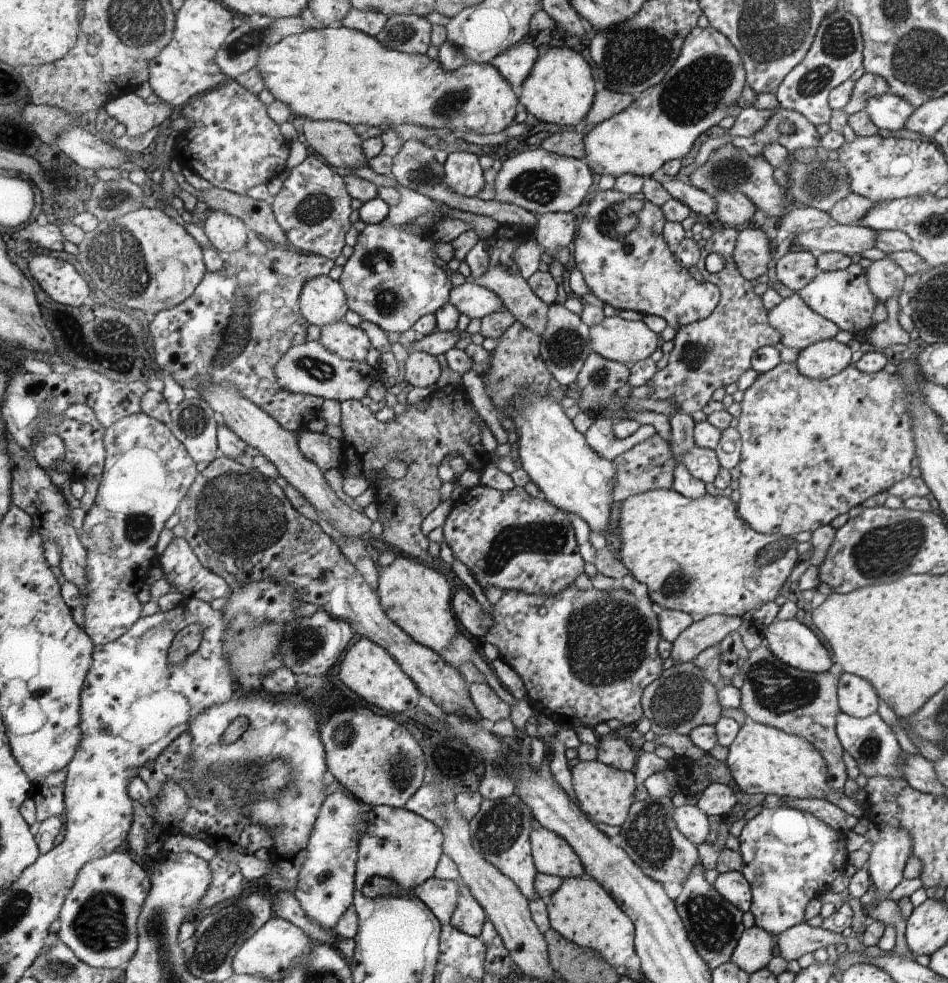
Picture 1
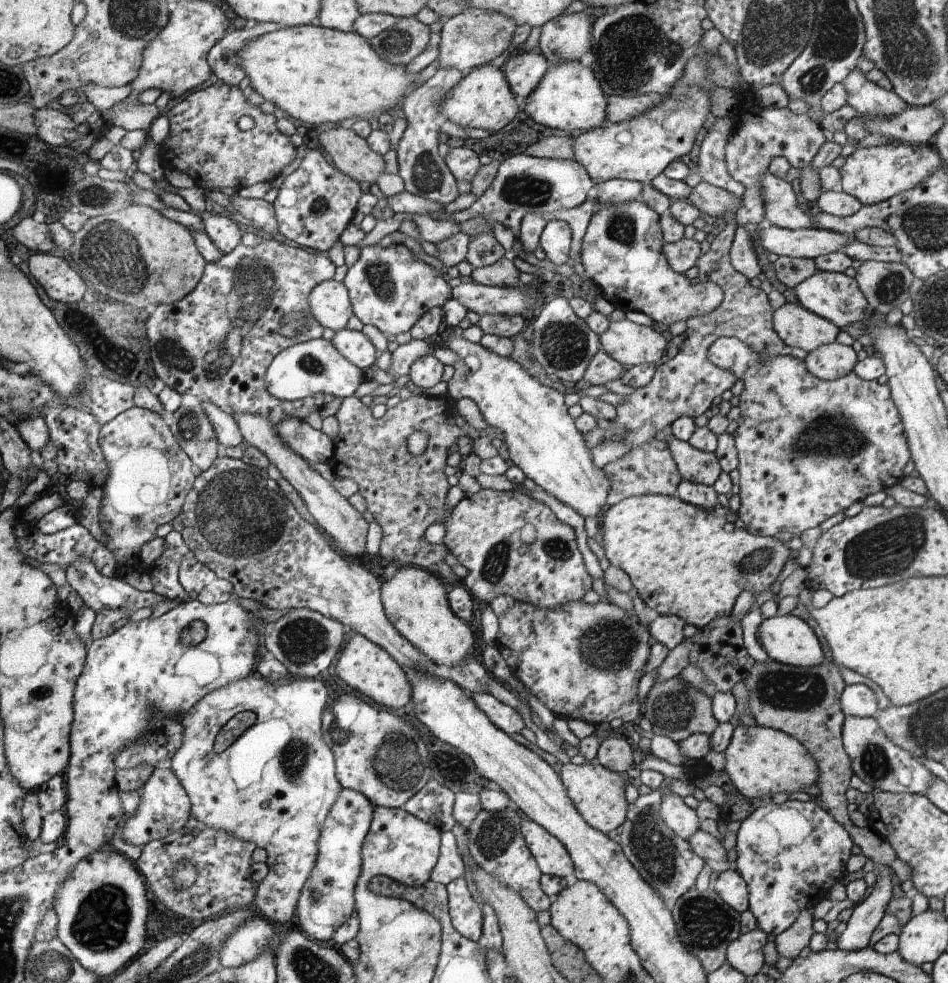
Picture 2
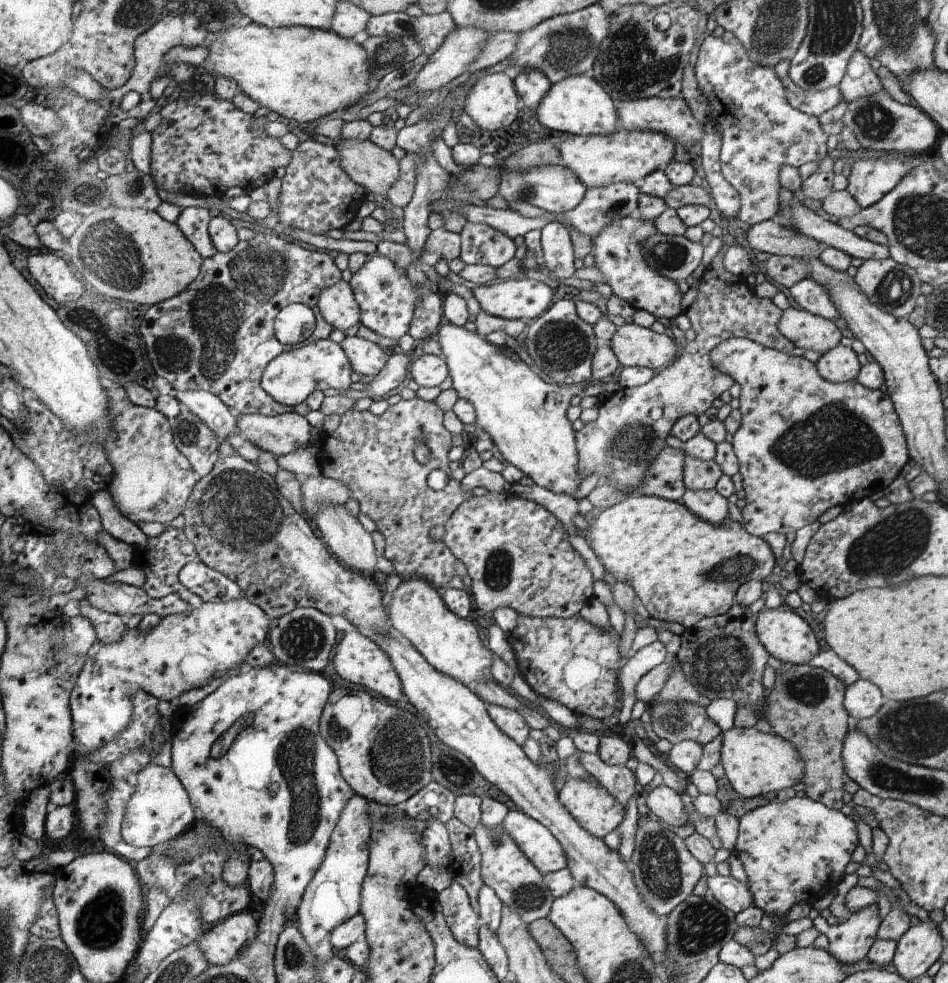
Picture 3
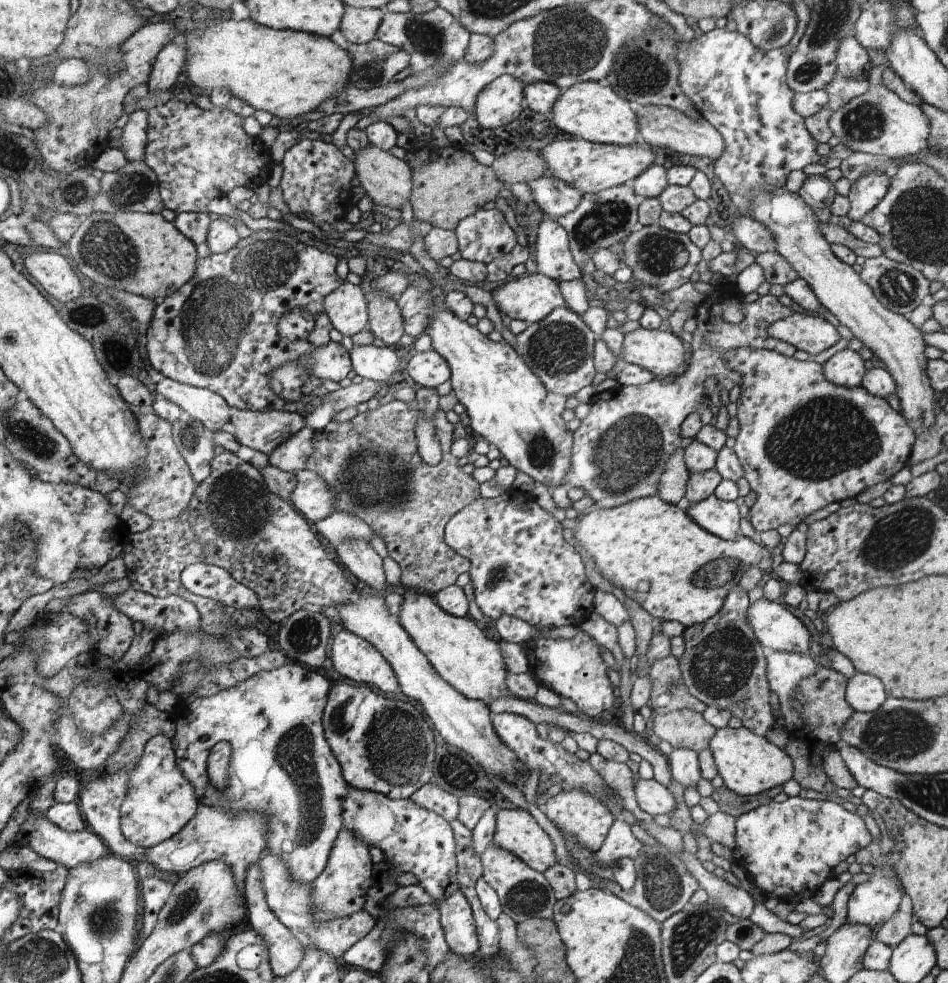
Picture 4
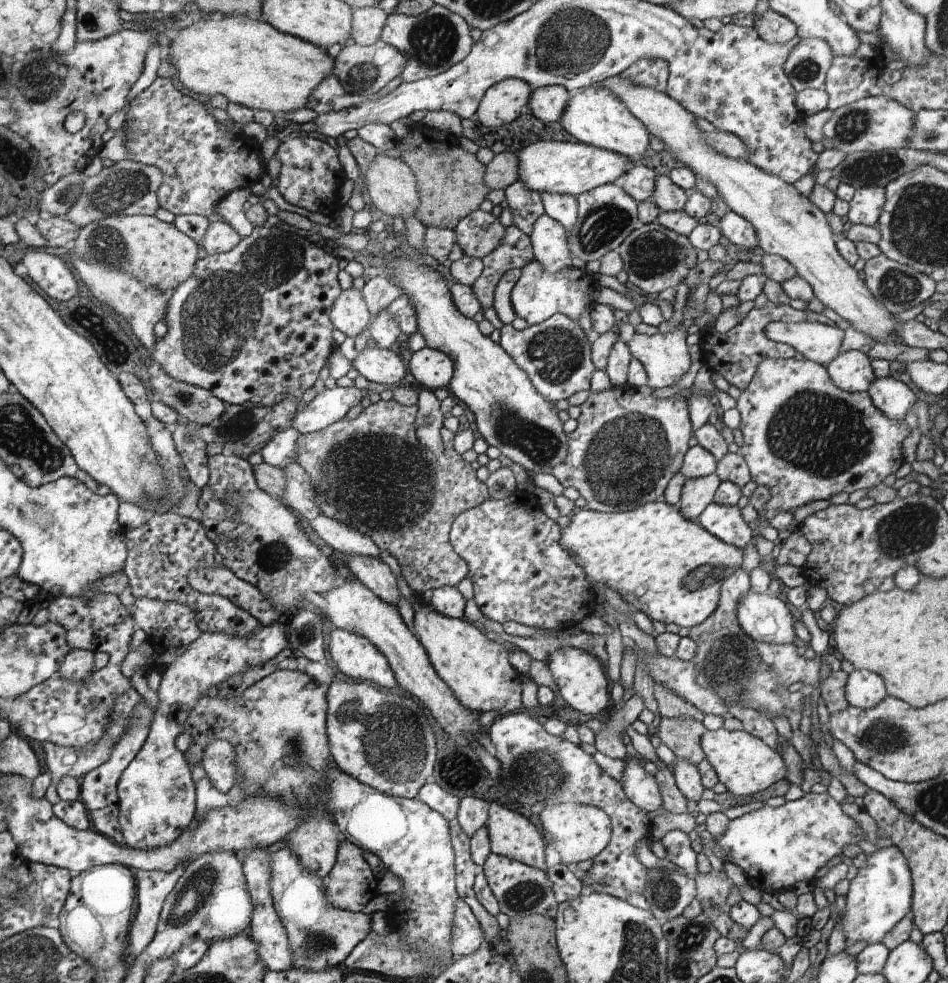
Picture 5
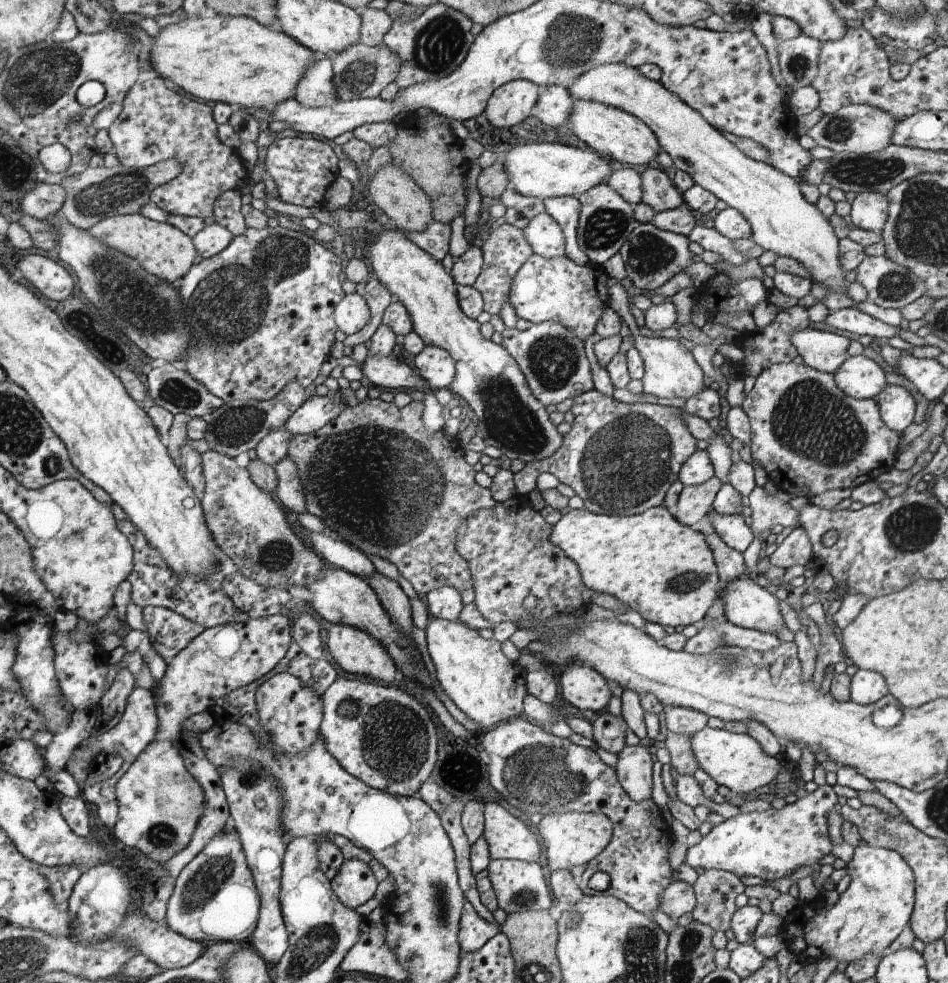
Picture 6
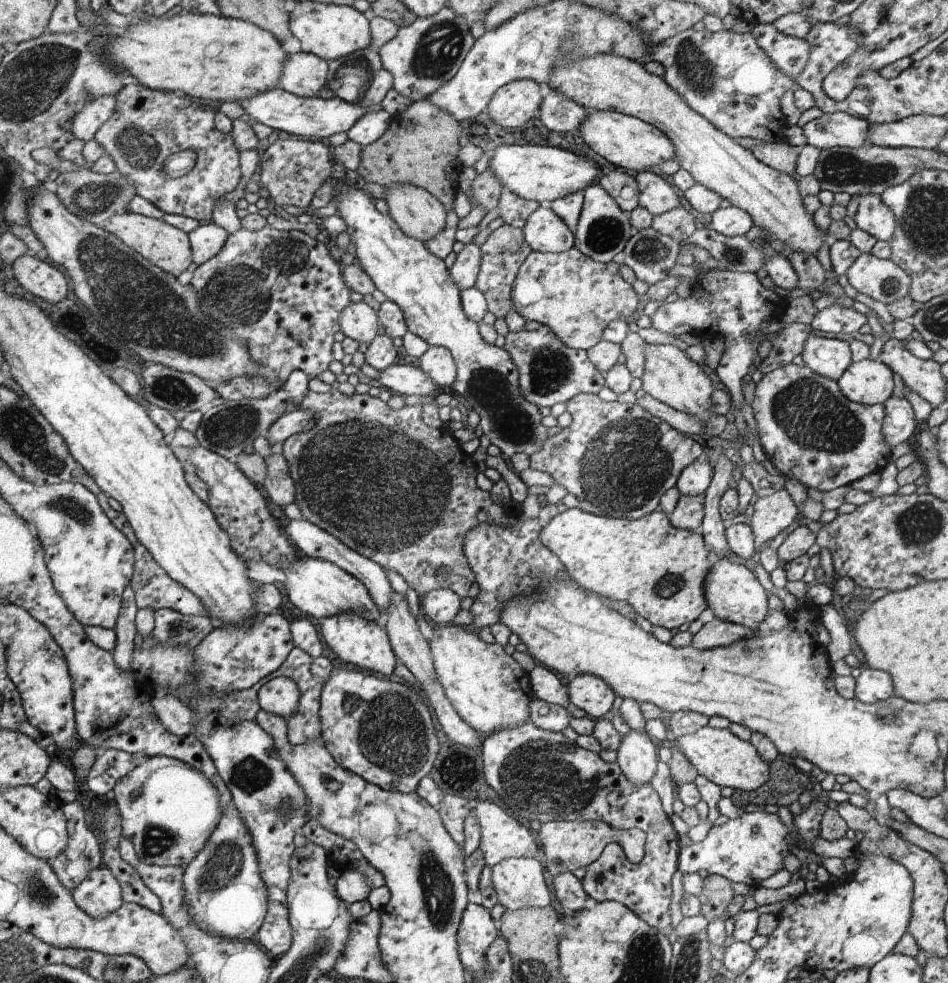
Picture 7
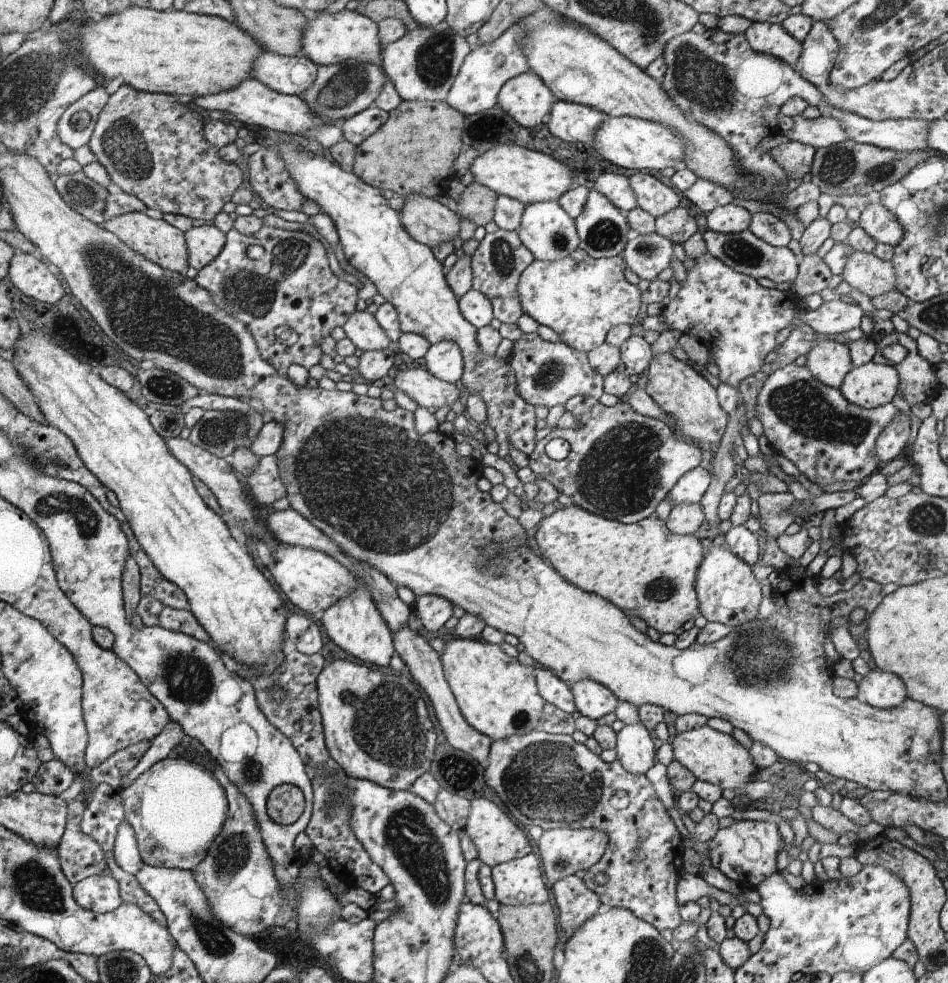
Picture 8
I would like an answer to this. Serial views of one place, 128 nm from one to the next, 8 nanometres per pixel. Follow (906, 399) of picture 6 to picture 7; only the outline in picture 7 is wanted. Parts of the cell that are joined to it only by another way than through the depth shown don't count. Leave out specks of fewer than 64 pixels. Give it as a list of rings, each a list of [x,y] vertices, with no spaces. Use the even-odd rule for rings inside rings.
[[[894,394],[884,402],[884,420],[882,434],[888,446],[888,451],[904,444],[912,438],[916,430],[916,418],[912,405],[904,397]]]

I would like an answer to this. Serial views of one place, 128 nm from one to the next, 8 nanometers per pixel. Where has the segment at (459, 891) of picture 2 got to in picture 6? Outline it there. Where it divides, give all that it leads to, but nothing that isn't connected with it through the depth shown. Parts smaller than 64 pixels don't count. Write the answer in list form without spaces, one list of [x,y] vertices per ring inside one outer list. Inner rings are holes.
[[[465,904],[460,922],[460,945],[463,953],[480,950],[500,931],[500,926],[482,918],[473,904]]]

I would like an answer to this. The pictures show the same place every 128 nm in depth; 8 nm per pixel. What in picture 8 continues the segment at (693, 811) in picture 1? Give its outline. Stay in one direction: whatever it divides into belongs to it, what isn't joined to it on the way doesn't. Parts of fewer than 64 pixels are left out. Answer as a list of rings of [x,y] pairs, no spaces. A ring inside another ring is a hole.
[[[642,722],[623,727],[617,734],[615,751],[616,761],[634,776],[646,774],[657,763],[654,740]]]

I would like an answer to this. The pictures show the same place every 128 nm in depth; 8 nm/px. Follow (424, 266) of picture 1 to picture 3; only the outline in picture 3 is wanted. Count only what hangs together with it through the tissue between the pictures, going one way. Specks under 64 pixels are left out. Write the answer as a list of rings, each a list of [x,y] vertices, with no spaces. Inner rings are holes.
[[[384,255],[374,256],[366,260],[358,272],[354,272],[348,284],[352,285],[354,300],[360,309],[360,322],[379,335],[390,340],[399,340],[412,326],[413,315],[416,314],[418,300],[422,300],[425,292],[435,291],[444,294],[444,288],[437,285],[437,280],[428,275],[426,286],[414,286],[410,282],[407,272],[400,268],[390,258]]]

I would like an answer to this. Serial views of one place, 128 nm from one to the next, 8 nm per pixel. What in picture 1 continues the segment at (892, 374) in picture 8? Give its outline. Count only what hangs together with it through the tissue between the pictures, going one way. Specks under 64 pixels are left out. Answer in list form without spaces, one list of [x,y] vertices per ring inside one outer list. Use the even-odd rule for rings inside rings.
[[[826,339],[801,350],[795,363],[802,376],[826,380],[852,363],[852,353],[848,345]]]

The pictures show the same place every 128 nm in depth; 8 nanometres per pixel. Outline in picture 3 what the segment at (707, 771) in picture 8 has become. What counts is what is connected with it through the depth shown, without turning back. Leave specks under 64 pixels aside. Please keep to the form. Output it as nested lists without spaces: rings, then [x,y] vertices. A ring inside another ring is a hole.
[[[732,727],[722,732],[720,754],[726,778],[746,798],[793,787],[804,778],[804,760],[798,750],[776,733],[764,733],[754,727]]]

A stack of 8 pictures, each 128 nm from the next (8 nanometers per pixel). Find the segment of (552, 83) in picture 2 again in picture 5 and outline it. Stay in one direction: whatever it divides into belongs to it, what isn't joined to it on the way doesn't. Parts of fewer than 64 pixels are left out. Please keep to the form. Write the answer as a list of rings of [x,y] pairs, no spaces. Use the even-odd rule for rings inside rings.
[[[590,85],[570,93],[568,102],[562,110],[560,124],[580,142],[590,144],[600,150],[618,152],[632,161],[637,161],[650,150],[650,136],[646,125],[626,108],[626,104],[609,94],[606,88]]]

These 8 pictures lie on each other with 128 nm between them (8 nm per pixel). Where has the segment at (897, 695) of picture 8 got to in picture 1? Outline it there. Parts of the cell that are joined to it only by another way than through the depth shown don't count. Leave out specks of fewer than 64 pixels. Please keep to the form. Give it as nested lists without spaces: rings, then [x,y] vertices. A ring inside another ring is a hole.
[[[843,672],[838,682],[838,704],[841,712],[864,718],[877,713],[879,696],[869,680]]]

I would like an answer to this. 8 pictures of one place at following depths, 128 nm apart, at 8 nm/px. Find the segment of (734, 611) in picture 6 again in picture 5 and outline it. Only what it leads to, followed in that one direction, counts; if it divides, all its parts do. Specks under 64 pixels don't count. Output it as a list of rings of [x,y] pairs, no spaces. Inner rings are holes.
[[[749,590],[746,596],[740,598],[740,604],[738,604],[737,620],[740,628],[758,643],[794,644],[797,637],[794,619],[788,604],[784,604],[780,598],[768,592],[756,594]]]

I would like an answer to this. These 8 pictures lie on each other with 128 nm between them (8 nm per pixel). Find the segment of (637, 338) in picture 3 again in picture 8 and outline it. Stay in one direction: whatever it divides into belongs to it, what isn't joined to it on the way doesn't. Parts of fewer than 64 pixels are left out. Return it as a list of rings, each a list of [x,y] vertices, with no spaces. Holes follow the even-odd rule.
[[[672,352],[655,355],[642,379],[642,385],[648,396],[668,416],[672,416],[677,434],[686,436],[696,444],[703,443],[708,448],[710,444],[720,442],[726,432],[728,414],[722,406],[718,406],[716,388],[710,386],[686,361],[678,360]]]

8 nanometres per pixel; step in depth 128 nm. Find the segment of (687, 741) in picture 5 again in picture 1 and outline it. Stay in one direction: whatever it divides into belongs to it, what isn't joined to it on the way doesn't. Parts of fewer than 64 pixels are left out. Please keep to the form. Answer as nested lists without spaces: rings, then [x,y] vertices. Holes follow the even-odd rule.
[[[693,661],[678,662],[649,684],[642,699],[642,708],[645,708],[644,717],[650,720],[651,730],[656,736],[672,733],[689,735],[698,726],[715,725],[720,720],[718,687],[702,678],[701,672]]]

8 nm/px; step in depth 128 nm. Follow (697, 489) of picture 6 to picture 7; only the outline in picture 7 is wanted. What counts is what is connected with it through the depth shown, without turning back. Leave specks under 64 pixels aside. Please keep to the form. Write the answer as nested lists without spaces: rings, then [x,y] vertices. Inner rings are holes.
[[[706,494],[680,495],[680,500],[676,503],[676,508],[669,513],[670,524],[676,528],[684,530],[696,530],[702,524]]]

